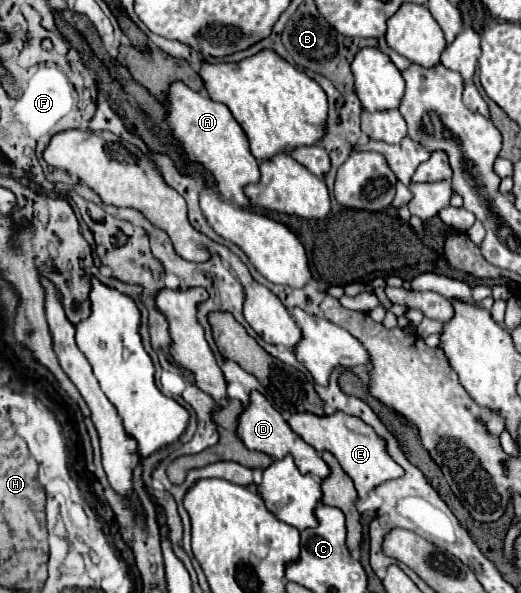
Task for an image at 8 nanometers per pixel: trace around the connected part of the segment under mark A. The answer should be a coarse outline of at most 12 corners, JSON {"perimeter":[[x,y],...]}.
{"perimeter":[[172,82],[168,128],[224,200],[242,188],[258,162],[222,102]]}

